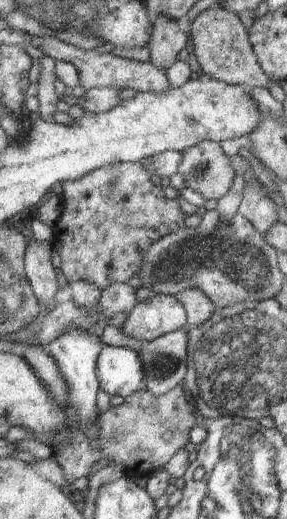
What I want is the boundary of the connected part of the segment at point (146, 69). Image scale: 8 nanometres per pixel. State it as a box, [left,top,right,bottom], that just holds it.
[29,35,171,93]

